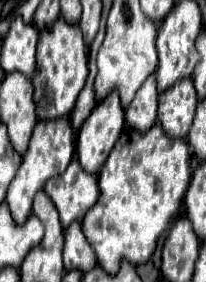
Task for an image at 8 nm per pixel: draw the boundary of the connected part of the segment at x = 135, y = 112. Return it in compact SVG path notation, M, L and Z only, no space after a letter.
M150 74L150 78L146 78L146 82L136 92L130 106L124 110L126 124L130 128L138 128L140 132L148 130L156 122L156 106L158 106L158 88L154 74Z

